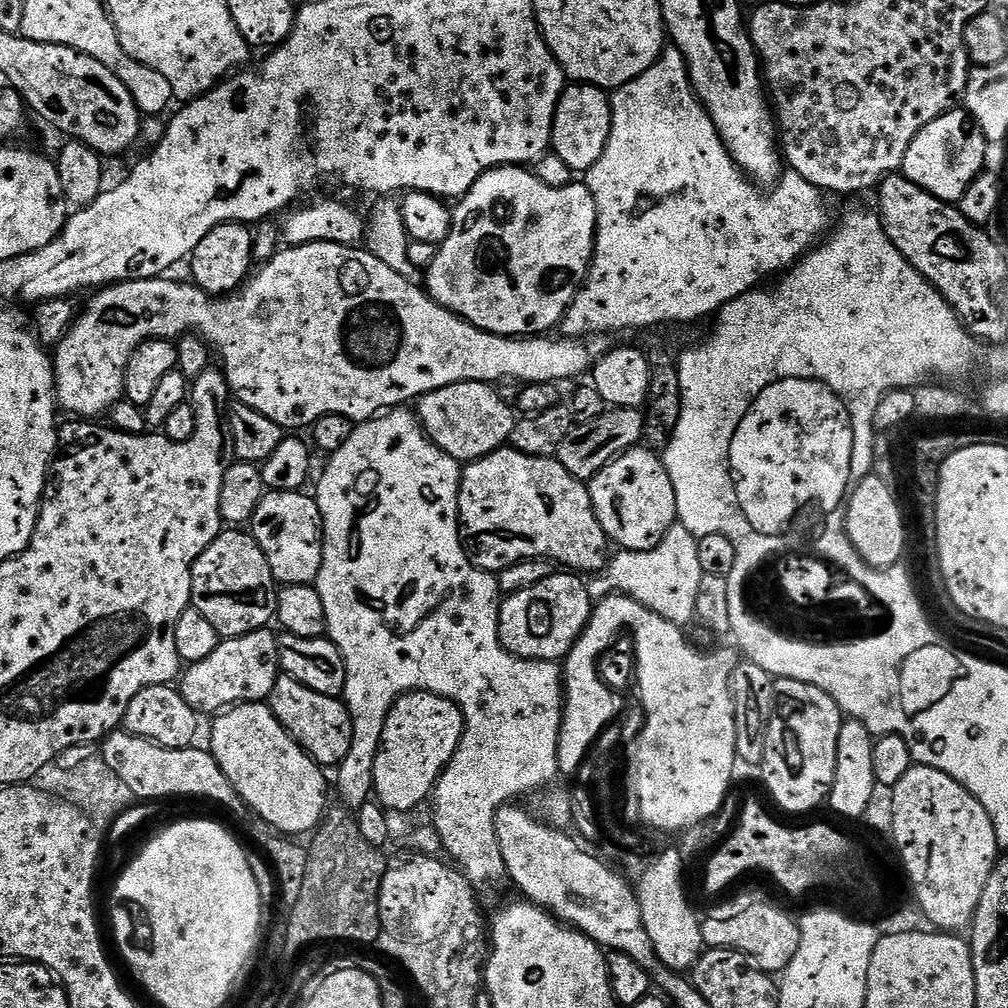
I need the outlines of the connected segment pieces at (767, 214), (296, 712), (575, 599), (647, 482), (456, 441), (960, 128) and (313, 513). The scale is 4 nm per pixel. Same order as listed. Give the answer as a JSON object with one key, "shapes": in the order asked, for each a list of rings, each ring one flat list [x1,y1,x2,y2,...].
{"shapes":[[[674,46,665,47,660,57,652,63,650,70,638,74,621,88,615,89,610,96,612,105,612,125,609,141,594,166,586,173,586,183,590,194,594,194,596,207,596,251,592,254,592,265,588,267,588,277,584,285,576,292,568,312,562,321,563,335,568,338,591,338,597,334,617,334,628,332,631,328,652,328,655,324,684,324,687,320,700,320,703,316,711,317,723,310,732,300,745,296,747,292,761,287,763,276,783,274,803,257,804,253,817,247,818,241,829,231,828,204,825,193,814,187,802,174,791,170,785,171,774,187,763,196,761,189,753,184,732,161,732,155,726,150,714,122,700,99,692,91,692,80,688,76,688,64,684,55]],[[281,674,272,691,270,707,297,746,325,769,335,769,350,754,352,716,343,699,318,694,318,690,310,690,310,686,302,686,302,682]],[[554,574,526,590,503,597,500,605,500,641,512,656,521,660,560,662,586,632,594,616,594,601,588,596,588,585,579,575,564,575,568,576]],[[651,447,630,448,611,460,597,476,592,477,588,493,602,530,617,549,654,550,677,523,674,482,670,482,670,474,666,474,663,459]],[[464,380,419,397,418,415,425,436,455,460,471,462,508,444,518,416,513,405,495,392,491,383]],[[953,110,934,118,934,122,922,129,914,138,914,142,910,142,902,175,931,196,958,202,962,194,966,194,970,182,974,182,974,178,978,178,980,173,985,171,984,155,988,151,990,145,975,120,967,111]],[[265,491,258,510,251,518,252,537,262,546,266,562,274,574,277,585,315,585,324,557,324,530,320,522,320,508,307,491]]]}

